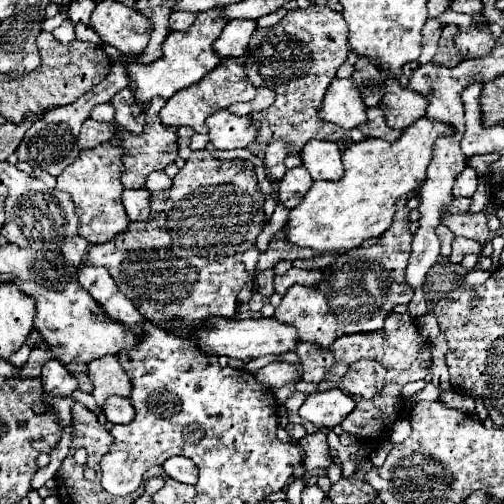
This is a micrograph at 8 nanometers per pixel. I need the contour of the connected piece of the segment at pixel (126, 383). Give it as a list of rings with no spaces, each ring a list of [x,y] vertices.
[[[104,355],[100,359],[94,359],[88,363],[88,375],[94,385],[94,399],[96,405],[102,407],[104,401],[112,395],[130,397],[132,393],[132,381],[122,369],[118,355]]]

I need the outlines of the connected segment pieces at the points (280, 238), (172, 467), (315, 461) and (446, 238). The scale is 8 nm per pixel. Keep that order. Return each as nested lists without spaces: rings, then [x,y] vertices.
[[[194,151],[186,165],[174,177],[174,185],[166,191],[152,193],[152,215],[148,223],[130,223],[124,233],[114,237],[108,243],[92,245],[86,253],[84,263],[90,267],[106,267],[116,281],[118,289],[134,303],[134,307],[142,313],[144,319],[162,327],[162,321],[170,321],[170,317],[182,317],[190,321],[190,325],[198,325],[204,317],[232,317],[238,309],[238,293],[246,283],[256,281],[256,277],[268,269],[272,269],[278,261],[294,261],[294,259],[314,259],[320,257],[318,251],[298,247],[290,243],[284,235],[288,225],[280,229],[266,251],[262,251],[256,269],[250,273],[242,263],[242,255],[248,249],[256,247],[256,237],[268,225],[262,203],[264,193],[258,187],[256,171],[246,171],[242,159],[220,161],[210,155],[210,151]]]
[[[170,457],[164,463],[164,471],[168,477],[172,477],[174,481],[180,483],[196,483],[198,479],[198,467],[194,465],[194,461],[186,459],[186,457]]]
[[[320,427],[316,433],[312,435],[304,435],[300,439],[300,445],[304,447],[306,451],[306,459],[302,461],[304,467],[308,471],[312,469],[326,469],[330,465],[330,449],[328,449],[328,443],[326,443],[326,435],[328,435],[328,427]]]
[[[438,225],[438,239],[440,239],[440,253],[442,257],[448,257],[450,255],[450,245],[452,245],[452,239],[454,239],[454,233],[450,229],[446,229],[444,225]]]

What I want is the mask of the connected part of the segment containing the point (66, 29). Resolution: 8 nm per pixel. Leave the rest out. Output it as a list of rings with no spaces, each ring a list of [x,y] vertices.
[[[68,19],[68,21],[64,21],[60,27],[56,27],[54,31],[52,31],[52,35],[58,39],[58,41],[62,41],[64,45],[68,45],[70,41],[74,41],[76,39],[76,31],[74,31],[74,23]]]

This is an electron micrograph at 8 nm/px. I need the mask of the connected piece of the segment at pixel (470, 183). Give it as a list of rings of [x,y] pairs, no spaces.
[[[466,167],[454,183],[454,197],[472,197],[476,187],[478,187],[476,171],[472,167]]]

